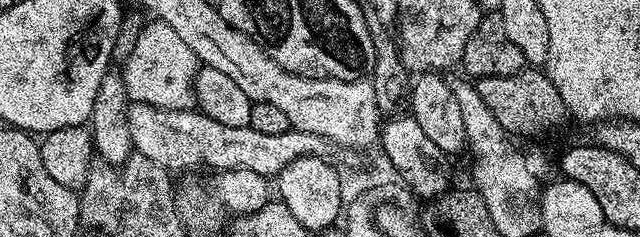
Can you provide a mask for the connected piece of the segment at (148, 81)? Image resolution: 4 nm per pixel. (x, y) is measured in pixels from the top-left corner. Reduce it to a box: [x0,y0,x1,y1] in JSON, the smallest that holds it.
[123,20,199,110]

